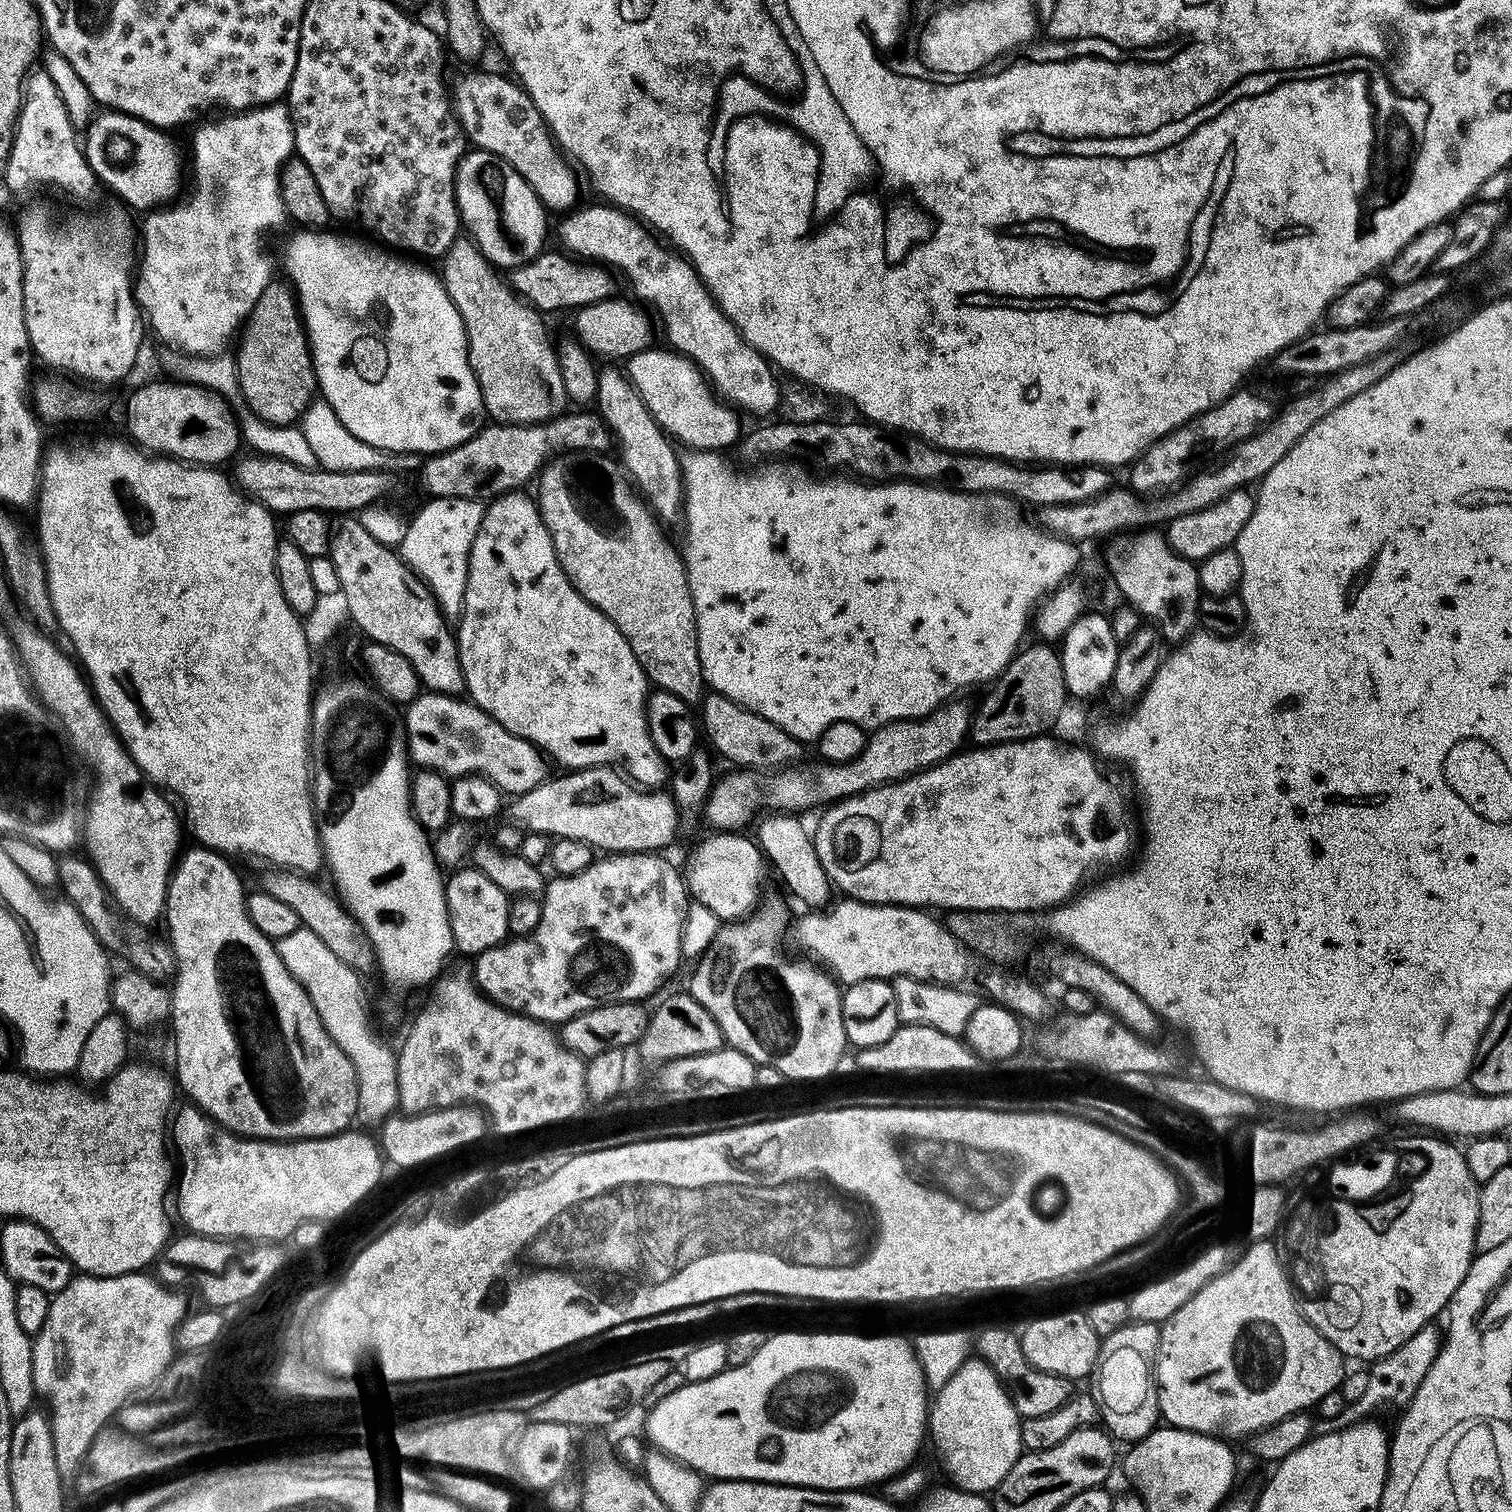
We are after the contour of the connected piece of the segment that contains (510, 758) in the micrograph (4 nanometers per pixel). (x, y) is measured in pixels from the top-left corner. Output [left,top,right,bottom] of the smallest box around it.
[403,690,550,798]

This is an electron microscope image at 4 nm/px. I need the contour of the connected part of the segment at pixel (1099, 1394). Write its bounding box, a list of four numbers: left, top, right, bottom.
[1094,1322,1161,1442]

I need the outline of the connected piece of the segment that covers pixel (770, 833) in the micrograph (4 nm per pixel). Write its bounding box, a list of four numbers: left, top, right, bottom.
[754,811,834,910]

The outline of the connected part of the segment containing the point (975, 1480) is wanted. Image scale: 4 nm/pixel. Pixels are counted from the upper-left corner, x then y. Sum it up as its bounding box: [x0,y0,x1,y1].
[926,1356,1023,1495]

